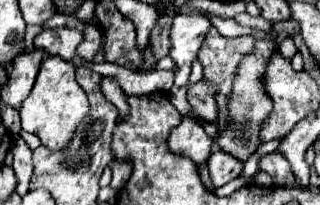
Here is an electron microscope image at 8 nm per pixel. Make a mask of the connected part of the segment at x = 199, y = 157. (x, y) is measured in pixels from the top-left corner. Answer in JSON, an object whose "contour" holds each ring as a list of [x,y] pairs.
{"contour":[[[183,116],[181,124],[175,126],[175,130],[171,130],[167,144],[173,154],[187,156],[193,162],[201,164],[207,162],[213,140],[205,134],[203,126],[197,120],[193,120],[191,116]]]}

